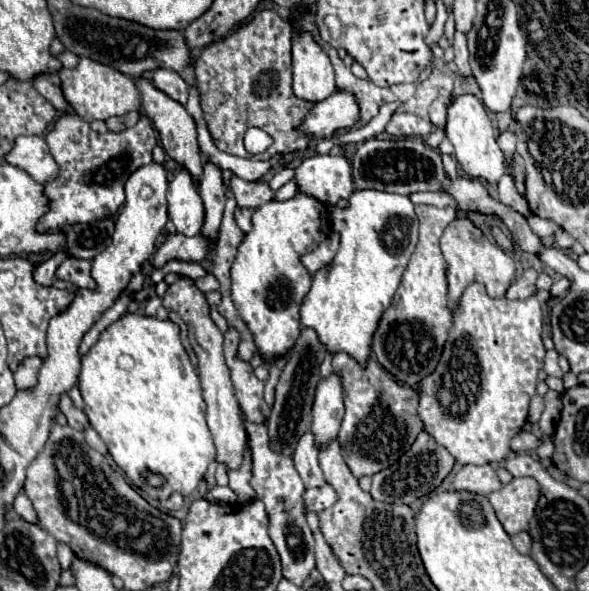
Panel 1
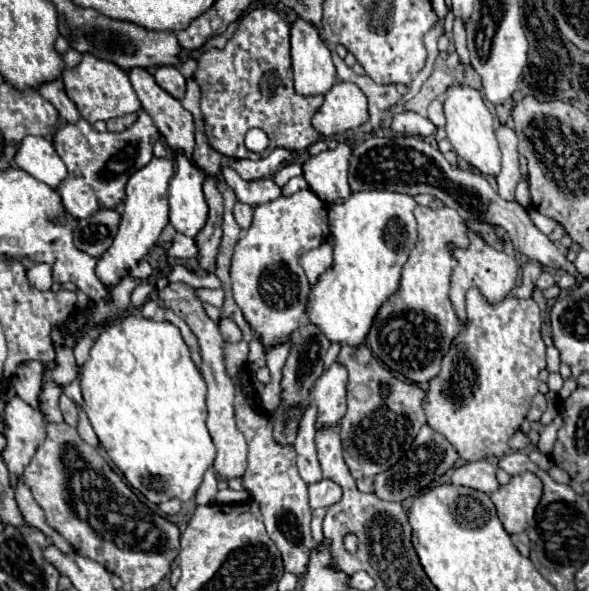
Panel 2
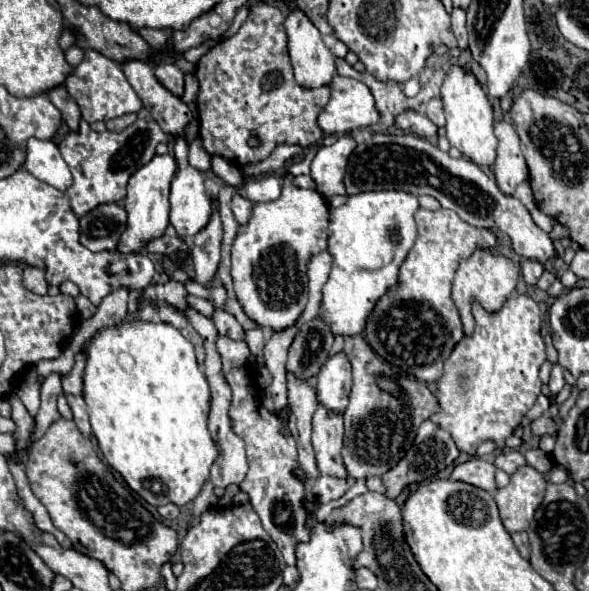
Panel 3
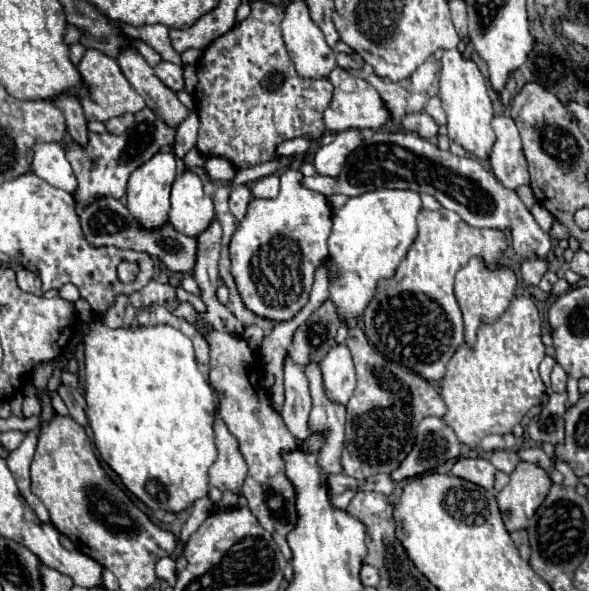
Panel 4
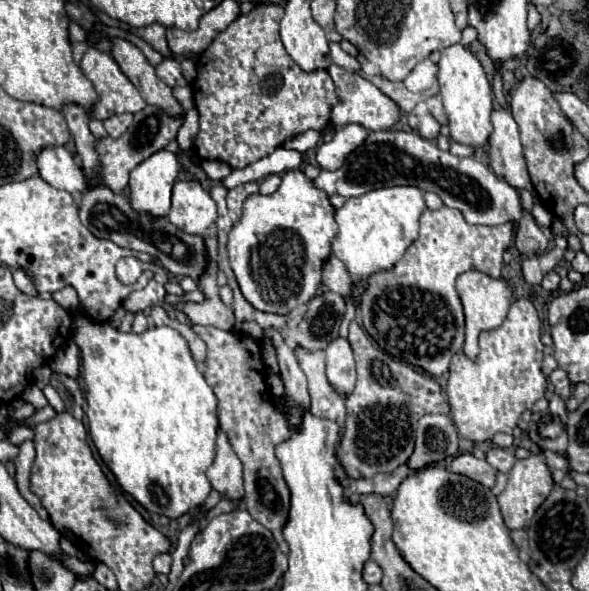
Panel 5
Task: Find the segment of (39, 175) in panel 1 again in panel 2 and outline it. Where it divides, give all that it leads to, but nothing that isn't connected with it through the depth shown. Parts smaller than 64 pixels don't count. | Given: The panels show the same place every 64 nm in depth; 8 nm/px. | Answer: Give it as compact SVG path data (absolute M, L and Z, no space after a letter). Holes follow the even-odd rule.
M26 136L14 162L18 168L26 170L36 180L52 188L58 188L60 182L64 182L64 176L68 176L64 162L60 160L60 156L56 156L56 150L52 148L52 142L48 138Z

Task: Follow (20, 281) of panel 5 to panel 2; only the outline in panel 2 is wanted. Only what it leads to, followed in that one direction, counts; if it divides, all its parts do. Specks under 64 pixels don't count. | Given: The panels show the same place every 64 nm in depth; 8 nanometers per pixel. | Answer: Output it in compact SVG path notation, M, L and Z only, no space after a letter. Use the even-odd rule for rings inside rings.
M34 264L32 268L28 268L26 276L28 276L28 282L32 284L32 288L42 290L42 292L50 290L50 286L52 286L50 270L52 270L52 268L50 268L48 264Z

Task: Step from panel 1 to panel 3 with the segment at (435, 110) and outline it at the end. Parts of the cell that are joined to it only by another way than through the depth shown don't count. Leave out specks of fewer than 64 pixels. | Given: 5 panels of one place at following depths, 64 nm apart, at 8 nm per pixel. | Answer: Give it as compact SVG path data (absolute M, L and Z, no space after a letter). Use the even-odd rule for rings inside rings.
M432 98L428 102L428 108L426 108L426 116L436 124L436 126L444 126L444 112L442 112L442 102L440 98Z

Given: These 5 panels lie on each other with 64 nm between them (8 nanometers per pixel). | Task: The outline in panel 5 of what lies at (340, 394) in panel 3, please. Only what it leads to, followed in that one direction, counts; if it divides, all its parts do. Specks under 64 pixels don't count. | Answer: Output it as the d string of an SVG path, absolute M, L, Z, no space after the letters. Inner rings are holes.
M338 336L326 348L326 374L328 380L342 392L350 394L356 382L356 368L354 368L354 352L348 344L348 338Z

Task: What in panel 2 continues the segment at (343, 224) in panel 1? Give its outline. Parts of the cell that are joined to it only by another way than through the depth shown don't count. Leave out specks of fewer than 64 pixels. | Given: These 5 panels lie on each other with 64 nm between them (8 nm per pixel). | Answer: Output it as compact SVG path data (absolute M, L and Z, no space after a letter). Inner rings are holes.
M366 190L354 192L342 204L334 204L328 208L329 230L334 238L332 268L322 274L320 282L312 288L312 300L308 304L308 320L328 336L332 342L358 346L364 342L372 320L382 306L382 302L398 290L400 270L406 262L414 242L418 242L418 222L414 210L420 206L408 194L400 192L384 192L384 190Z

